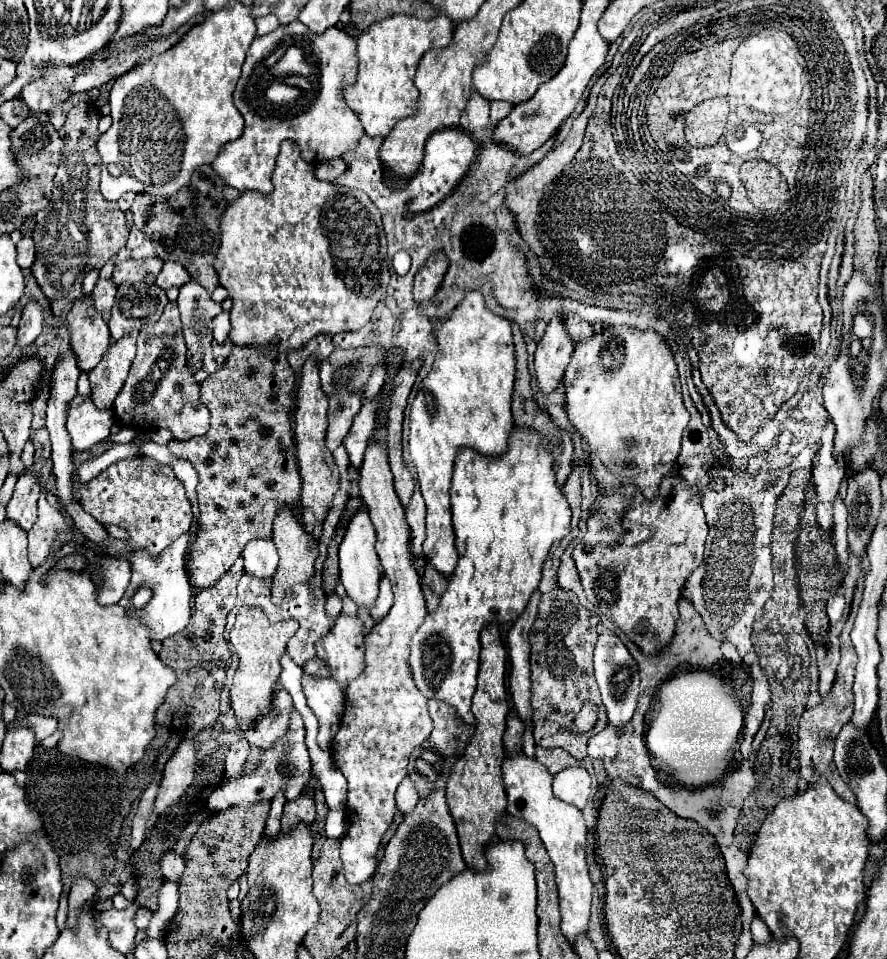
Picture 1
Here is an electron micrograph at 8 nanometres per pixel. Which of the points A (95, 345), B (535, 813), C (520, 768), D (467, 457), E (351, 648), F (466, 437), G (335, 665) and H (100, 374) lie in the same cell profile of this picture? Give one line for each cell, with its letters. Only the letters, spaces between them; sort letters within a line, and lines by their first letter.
A
B C
D
E G
F
H

